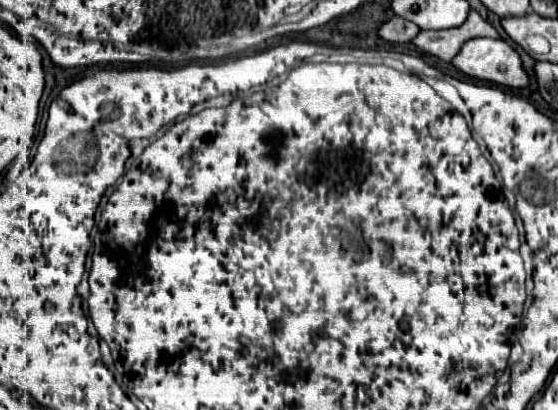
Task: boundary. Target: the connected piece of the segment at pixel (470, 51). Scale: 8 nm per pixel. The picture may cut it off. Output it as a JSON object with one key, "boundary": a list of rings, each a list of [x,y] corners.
{"boundary":[[[470,39],[460,49],[460,53],[452,59],[452,63],[462,73],[466,73],[474,79],[492,81],[492,83],[504,85],[504,87],[528,87],[530,85],[530,77],[528,77],[526,69],[522,67],[520,55],[502,39]]]}

